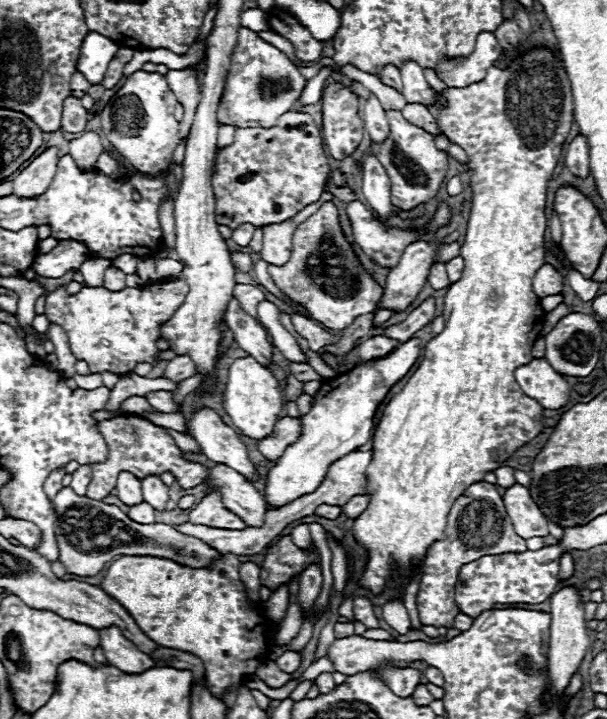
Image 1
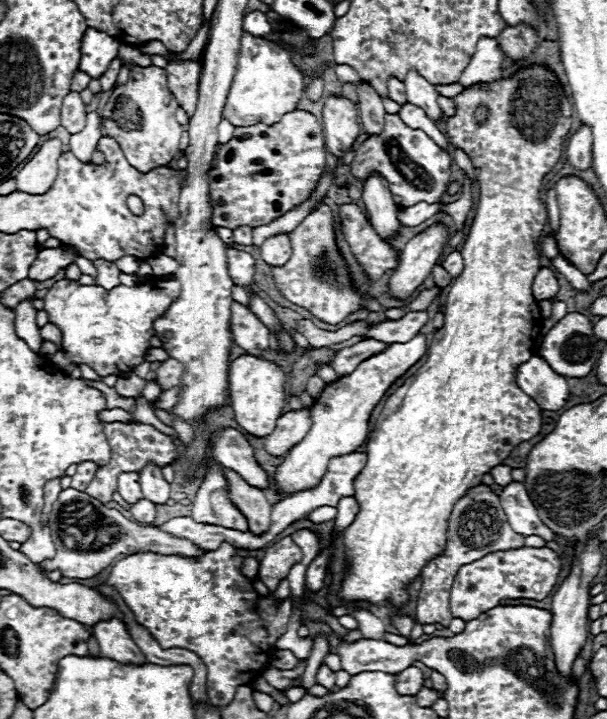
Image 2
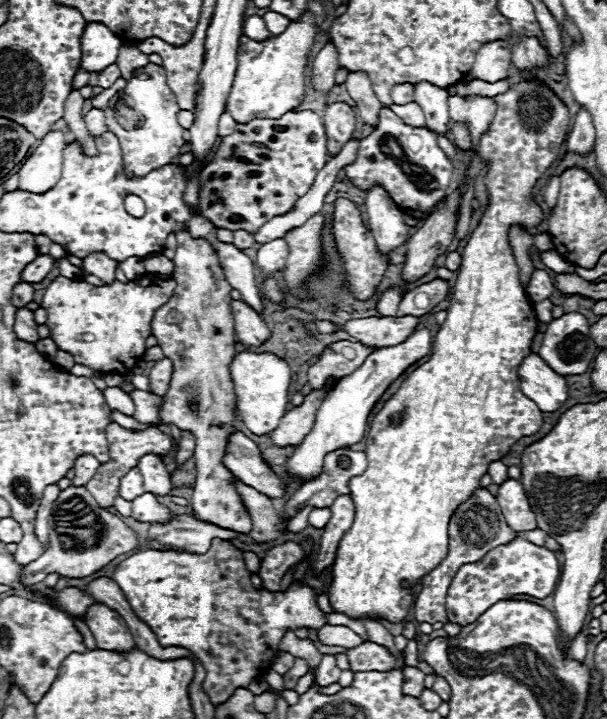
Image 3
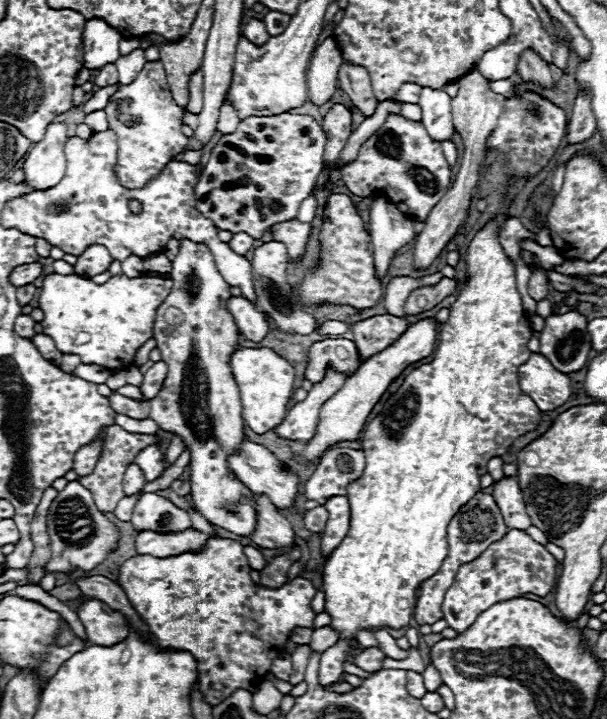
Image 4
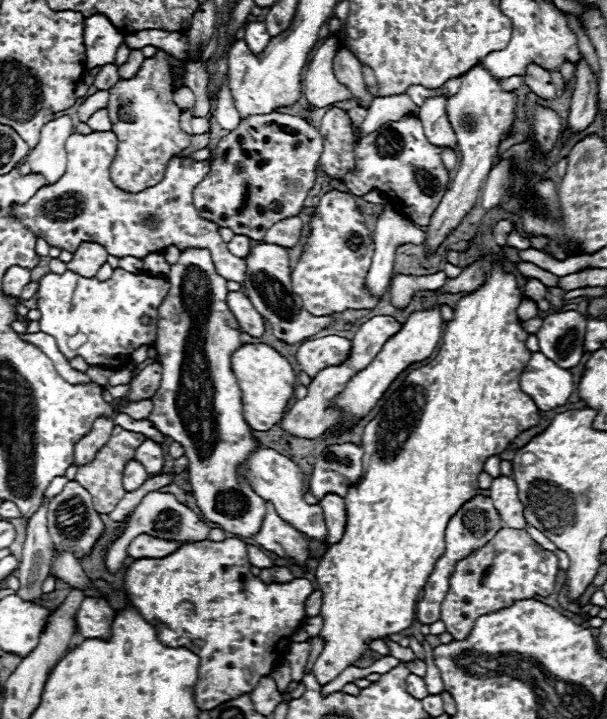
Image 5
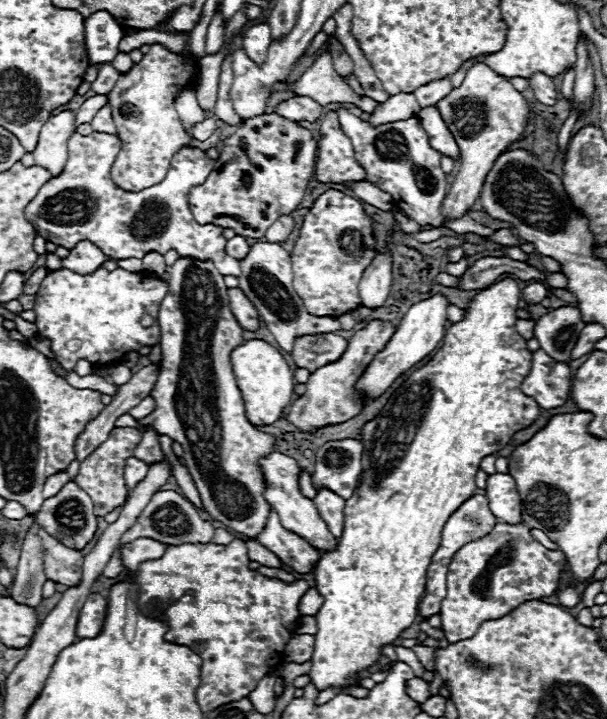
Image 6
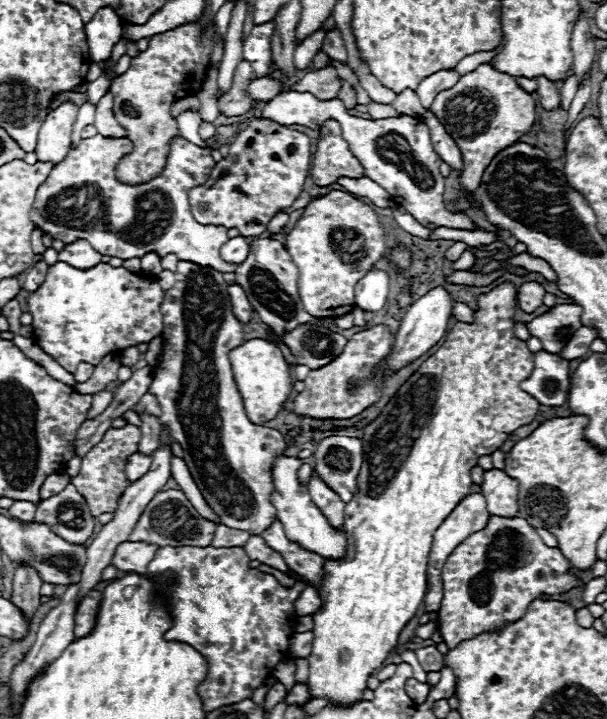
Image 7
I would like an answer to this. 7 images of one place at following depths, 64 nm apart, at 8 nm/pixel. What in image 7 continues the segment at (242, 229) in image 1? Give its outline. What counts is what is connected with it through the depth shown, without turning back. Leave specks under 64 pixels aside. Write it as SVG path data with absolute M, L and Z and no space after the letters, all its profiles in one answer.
M244 236L230 238L230 240L220 248L222 260L228 262L228 264L236 264L236 266L240 266L240 264L248 258L248 252L250 252L250 244L246 242Z

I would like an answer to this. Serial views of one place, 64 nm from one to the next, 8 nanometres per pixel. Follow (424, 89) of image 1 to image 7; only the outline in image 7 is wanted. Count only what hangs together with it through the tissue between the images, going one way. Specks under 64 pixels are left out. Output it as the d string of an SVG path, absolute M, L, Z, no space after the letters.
M424 112L424 114L422 114L422 120L424 120L424 124L428 124L428 128L430 128L432 146L436 148L436 152L440 154L440 158L442 158L452 170L462 172L464 162L462 162L460 148L456 146L454 138L444 130L442 122L440 122L436 116L432 116L430 112Z

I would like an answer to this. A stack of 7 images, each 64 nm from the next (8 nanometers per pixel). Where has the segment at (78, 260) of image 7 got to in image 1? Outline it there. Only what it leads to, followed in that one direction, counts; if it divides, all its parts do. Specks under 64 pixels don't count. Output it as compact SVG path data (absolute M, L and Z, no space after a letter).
M108 266L104 272L104 288L106 290L122 290L126 286L124 278L126 278L126 274L122 270L118 270L116 266Z

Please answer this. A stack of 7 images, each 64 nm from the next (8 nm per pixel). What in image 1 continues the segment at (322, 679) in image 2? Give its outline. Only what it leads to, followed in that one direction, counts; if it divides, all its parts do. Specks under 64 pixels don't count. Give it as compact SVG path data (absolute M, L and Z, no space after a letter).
M322 672L322 674L320 674L316 680L314 680L314 684L320 688L320 692L322 692L322 694L330 692L332 688L336 688L334 678L332 678L332 674L330 674L330 672Z

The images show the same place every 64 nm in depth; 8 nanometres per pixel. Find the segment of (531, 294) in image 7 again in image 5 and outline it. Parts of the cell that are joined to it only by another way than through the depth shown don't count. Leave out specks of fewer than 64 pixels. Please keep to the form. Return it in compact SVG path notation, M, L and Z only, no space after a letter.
M528 280L528 284L524 286L524 294L530 298L530 300L534 300L534 302L538 302L538 300L544 300L546 298L546 294L548 294L548 288L540 282L540 280Z

